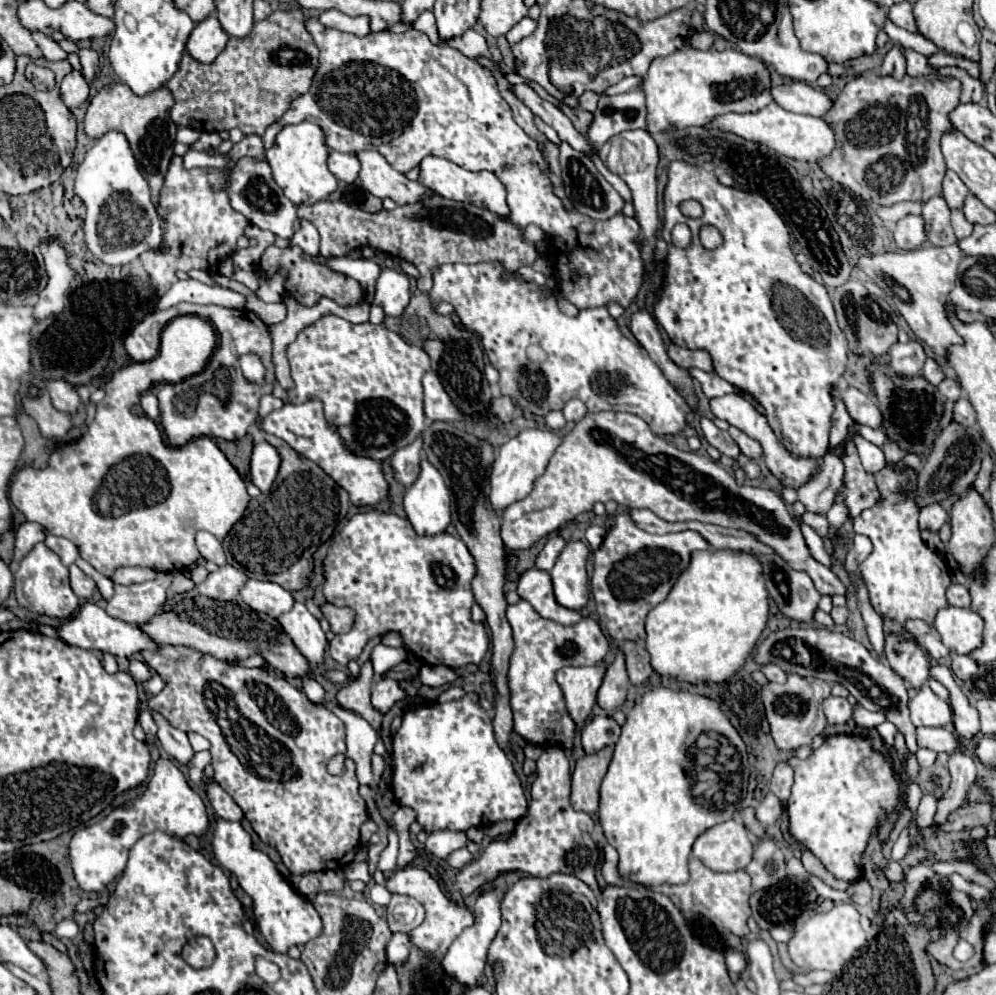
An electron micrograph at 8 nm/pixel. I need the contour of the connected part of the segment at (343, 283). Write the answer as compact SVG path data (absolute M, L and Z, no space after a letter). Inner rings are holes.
M268 246L262 254L262 260L260 260L260 270L264 270L266 276L274 274L274 270L278 266L284 266L288 268L288 280L286 280L286 292L296 298L302 306L314 306L320 298L330 298L334 300L336 304L340 306L356 306L364 300L364 292L362 292L362 286L352 280L352 278L346 278L344 274L338 274L338 272L332 272L328 266L324 264L316 264L312 260L304 260L302 258L302 250L298 246L292 246L292 248L276 248L276 246Z

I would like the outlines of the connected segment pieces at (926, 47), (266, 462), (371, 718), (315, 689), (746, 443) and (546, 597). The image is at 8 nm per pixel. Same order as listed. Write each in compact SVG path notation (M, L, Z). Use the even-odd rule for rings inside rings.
M886 20L884 32L890 36L890 40L892 40L894 44L900 44L900 46L904 46L904 48L916 50L918 54L930 56L930 54L934 54L934 52L940 52L932 42L926 42L926 38L922 38L920 34L912 34L912 32L908 32L908 30L902 30L902 28L894 26L890 20Z
M258 442L252 450L250 478L260 492L268 492L280 466L280 454L268 442Z
M366 662L360 670L360 680L352 682L344 688L340 688L336 692L336 702L338 706L352 710L356 714L360 714L374 730L380 730L382 726L382 714L378 714L372 706L370 706L370 684L372 684L374 672L372 672L372 664Z
M302 678L304 682L304 694L308 696L308 700L316 706L320 706L320 700L324 700L324 690L322 686L314 680L314 678Z
M730 426L728 432L730 432L730 436L734 438L734 442L740 446L740 450L742 450L744 456L748 456L748 458L752 458L752 460L756 460L756 458L762 456L762 448L758 446L758 442L754 442L754 440L752 440L750 436L746 436L742 430Z
M530 568L520 576L518 596L522 600L530 602L530 606L546 620L552 620L552 622L558 622L564 626L570 626L580 620L578 612L558 606L558 602L554 600L554 592L552 592L552 580L550 580L548 572L544 572L544 570Z

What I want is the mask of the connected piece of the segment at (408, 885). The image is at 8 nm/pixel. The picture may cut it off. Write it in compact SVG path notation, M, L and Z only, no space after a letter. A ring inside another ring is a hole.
M410 864L410 866L406 866L406 868L396 870L390 878L386 878L385 875L377 869L373 878L376 883L386 886L392 894L412 896L414 900L418 900L418 902L426 908L426 918L424 918L424 922L422 922L418 928L414 928L408 936L410 936L410 942L412 942L420 952L432 956L434 960L440 960L440 958L446 954L450 942L454 942L454 938L458 938L458 934L462 934L464 928L472 926L472 922L474 922L474 918L472 918L472 914L468 912L468 908L464 908L464 906L460 908L460 906L456 906L454 902L450 902L450 898L440 890L438 882L436 882L424 868L420 868L420 866Z

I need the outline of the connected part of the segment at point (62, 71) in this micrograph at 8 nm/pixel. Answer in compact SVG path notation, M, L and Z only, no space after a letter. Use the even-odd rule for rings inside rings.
M62 60L62 62L50 62L48 66L50 66L50 70L52 70L54 76L56 76L56 84L60 84L62 78L72 70L72 66L68 64L68 60Z

